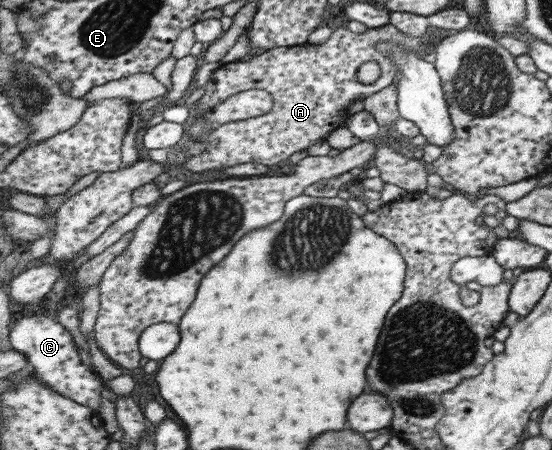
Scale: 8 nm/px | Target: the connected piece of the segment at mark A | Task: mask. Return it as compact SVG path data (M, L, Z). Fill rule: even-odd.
M391 23L379 28L368 28L363 33L355 33L346 27L334 29L331 38L325 44L313 45L307 42L305 45L297 45L294 47L275 47L266 50L260 55L254 56L249 60L238 60L227 63L214 71L205 84L205 96L199 100L194 110L195 121L190 127L193 142L201 143L201 136L209 135L210 140L205 151L197 154L197 157L191 156L186 158L183 166L188 172L199 174L199 172L207 173L209 170L221 171L224 168L237 166L237 164L260 163L269 167L283 162L291 158L292 154L300 150L306 150L315 144L317 140L323 140L331 134L336 128L346 126L348 118L352 115L348 113L349 104L353 104L357 98L365 100L368 96L375 96L376 92L382 91L384 88L390 87L396 80L398 70L394 64L394 58L387 56L376 49L378 42L395 41L406 46L406 51L422 51L425 43L421 36L413 36L401 32ZM366 62L378 62L381 67L381 76L371 84L359 82L359 69ZM251 89L265 89L274 96L274 110L263 116L240 120L237 122L228 122L219 128L212 128L211 134L206 134L208 128L207 120L204 114L209 109L214 109L230 96Z

